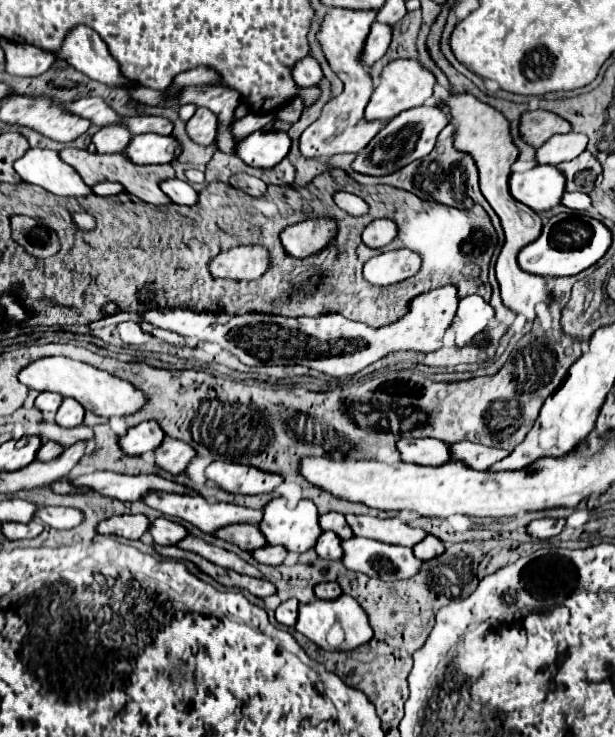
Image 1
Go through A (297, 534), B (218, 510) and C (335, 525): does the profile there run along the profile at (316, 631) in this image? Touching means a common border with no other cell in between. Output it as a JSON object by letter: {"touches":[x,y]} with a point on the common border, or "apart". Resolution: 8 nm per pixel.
{"A":"apart","B":"apart","C":"apart"}

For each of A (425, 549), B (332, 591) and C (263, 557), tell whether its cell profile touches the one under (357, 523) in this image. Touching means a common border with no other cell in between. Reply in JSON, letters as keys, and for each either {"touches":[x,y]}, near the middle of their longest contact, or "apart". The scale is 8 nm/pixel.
{"A":{"touches":[420,541]},"B":"apart","C":"apart"}

